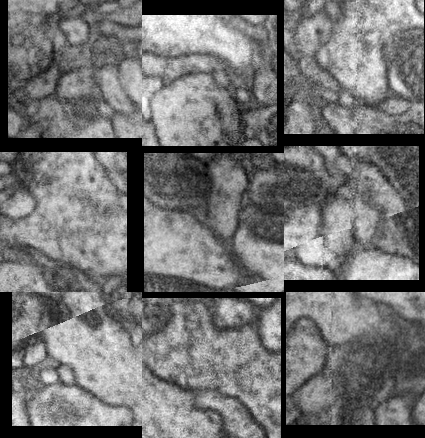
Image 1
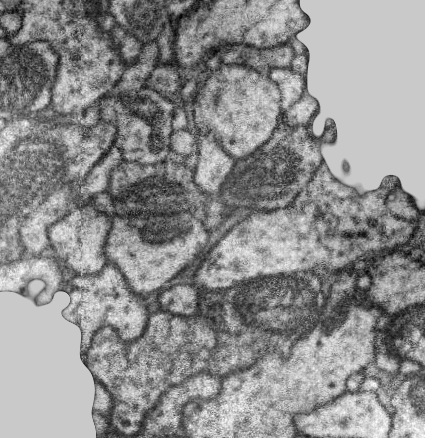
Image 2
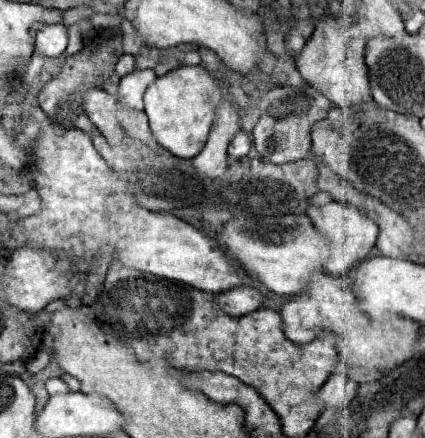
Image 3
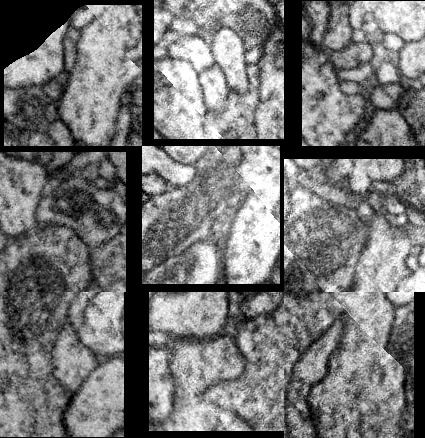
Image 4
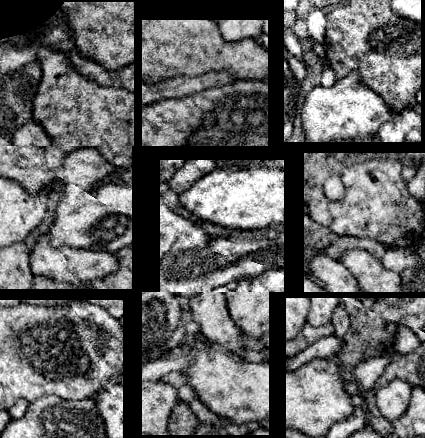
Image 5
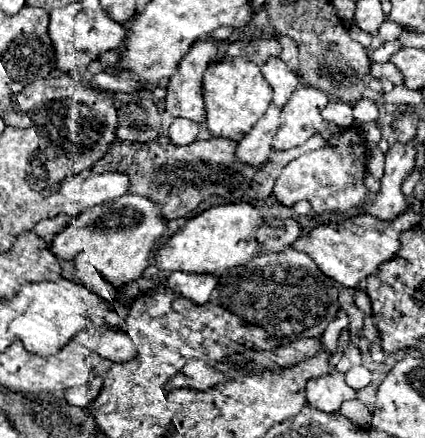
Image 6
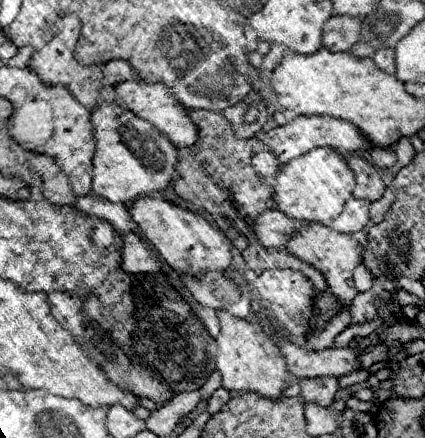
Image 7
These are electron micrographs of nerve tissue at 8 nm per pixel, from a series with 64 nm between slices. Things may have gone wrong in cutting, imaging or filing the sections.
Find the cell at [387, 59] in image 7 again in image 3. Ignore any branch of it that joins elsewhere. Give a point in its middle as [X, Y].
[249, 2]

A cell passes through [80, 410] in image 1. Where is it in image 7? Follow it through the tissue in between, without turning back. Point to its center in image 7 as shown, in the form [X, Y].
[121, 424]

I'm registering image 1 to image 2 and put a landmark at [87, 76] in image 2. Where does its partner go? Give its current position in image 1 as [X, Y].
[350, 57]

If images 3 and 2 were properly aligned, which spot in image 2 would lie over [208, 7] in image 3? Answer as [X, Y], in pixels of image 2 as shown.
[216, 7]

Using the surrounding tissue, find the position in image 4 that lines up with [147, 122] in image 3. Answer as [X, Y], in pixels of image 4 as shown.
[202, 84]

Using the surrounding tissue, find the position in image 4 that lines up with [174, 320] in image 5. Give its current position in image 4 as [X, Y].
[102, 194]

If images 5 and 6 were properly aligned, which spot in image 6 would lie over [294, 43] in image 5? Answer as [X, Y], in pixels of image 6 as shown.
[346, 334]

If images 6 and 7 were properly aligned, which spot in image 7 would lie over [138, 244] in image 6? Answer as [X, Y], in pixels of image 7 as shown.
[141, 185]

